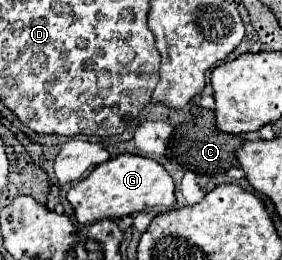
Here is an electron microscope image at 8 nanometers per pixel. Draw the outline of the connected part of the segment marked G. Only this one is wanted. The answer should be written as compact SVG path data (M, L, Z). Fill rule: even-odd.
M119 154L99 166L95 166L87 178L77 182L69 192L67 200L75 210L79 224L89 226L105 218L121 218L133 212L149 208L169 208L175 204L175 184L169 172L155 160L135 154Z

